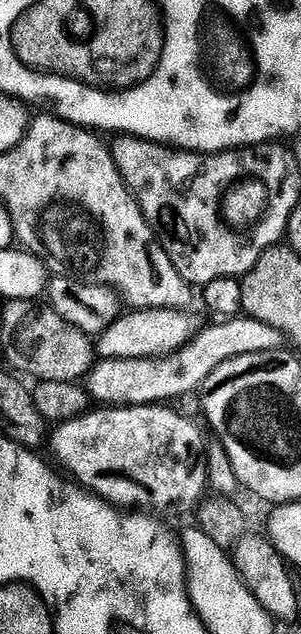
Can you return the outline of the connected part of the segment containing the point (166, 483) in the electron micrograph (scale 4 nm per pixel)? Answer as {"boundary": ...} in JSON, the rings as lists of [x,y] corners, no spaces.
{"boundary":[[[150,404],[92,408],[82,417],[62,422],[56,428],[59,430],[50,434],[49,449],[51,445],[60,463],[68,469],[66,472],[78,484],[116,507],[134,507],[139,511],[154,511],[159,515],[167,515],[167,507],[175,505],[187,505],[194,510],[204,500],[209,489],[209,465],[203,462],[203,452],[207,445],[203,442],[202,431],[193,422],[165,408],[169,407]]]}

